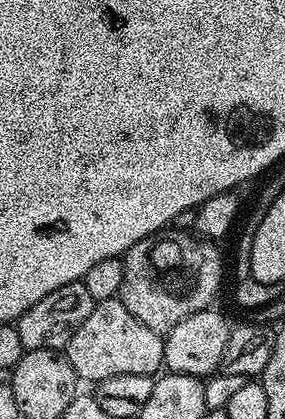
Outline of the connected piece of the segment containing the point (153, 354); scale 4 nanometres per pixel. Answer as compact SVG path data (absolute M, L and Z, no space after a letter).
M113 298L95 304L81 329L69 337L65 354L76 376L80 380L88 379L88 384L94 385L105 381L105 377L117 377L121 373L154 376L163 367L163 340L160 332L149 329L149 325L141 325L118 298Z

